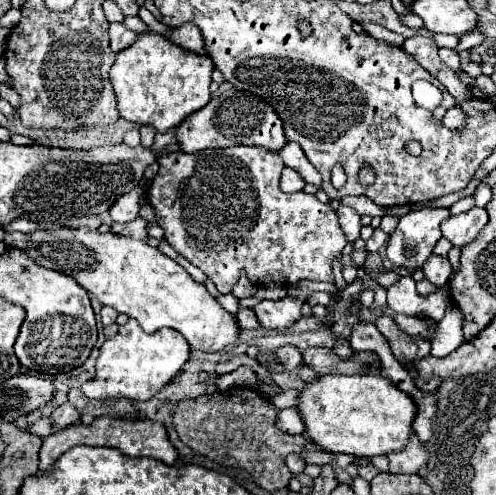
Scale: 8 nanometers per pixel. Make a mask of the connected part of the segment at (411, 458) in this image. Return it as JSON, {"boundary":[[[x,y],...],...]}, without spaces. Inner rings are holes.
{"boundary":[[[412,433],[410,443],[402,451],[390,453],[386,457],[390,463],[390,473],[418,473],[418,469],[428,463],[430,453],[416,437],[416,433]]]}

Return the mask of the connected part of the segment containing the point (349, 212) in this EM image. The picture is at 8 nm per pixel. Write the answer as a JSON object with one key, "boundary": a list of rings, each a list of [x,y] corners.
{"boundary":[[[340,205],[340,207],[336,209],[336,215],[338,215],[340,227],[344,229],[348,241],[354,243],[354,241],[360,237],[360,227],[362,227],[362,225],[360,225],[360,215],[358,215],[352,207],[348,207],[348,205]]]}

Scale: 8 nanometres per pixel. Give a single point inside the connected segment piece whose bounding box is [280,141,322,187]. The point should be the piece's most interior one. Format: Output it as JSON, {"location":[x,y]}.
{"location":[292,154]}

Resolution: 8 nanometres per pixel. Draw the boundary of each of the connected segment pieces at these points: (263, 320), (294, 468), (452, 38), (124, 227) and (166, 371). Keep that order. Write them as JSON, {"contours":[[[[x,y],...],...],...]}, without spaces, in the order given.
{"contours":[[[[284,297],[278,301],[264,299],[258,305],[254,305],[252,311],[256,313],[256,319],[262,327],[280,331],[280,329],[288,329],[296,319],[302,317],[300,307],[302,303],[296,301],[296,297]]],[[[289,454],[285,459],[286,465],[293,474],[301,474],[306,464],[300,459],[299,454]]],[[[434,34],[434,41],[439,48],[446,47],[453,50],[458,44],[459,37],[456,35]]],[[[134,219],[130,223],[112,223],[112,231],[118,233],[118,235],[124,235],[124,237],[132,237],[132,239],[138,239],[138,241],[148,241],[148,223],[144,219]]],[[[128,319],[128,323],[122,325],[112,339],[106,339],[96,361],[96,379],[86,381],[80,391],[88,399],[126,397],[132,401],[146,401],[154,397],[184,367],[188,357],[190,345],[178,331],[158,329],[154,333],[146,333],[134,319]]]]}

